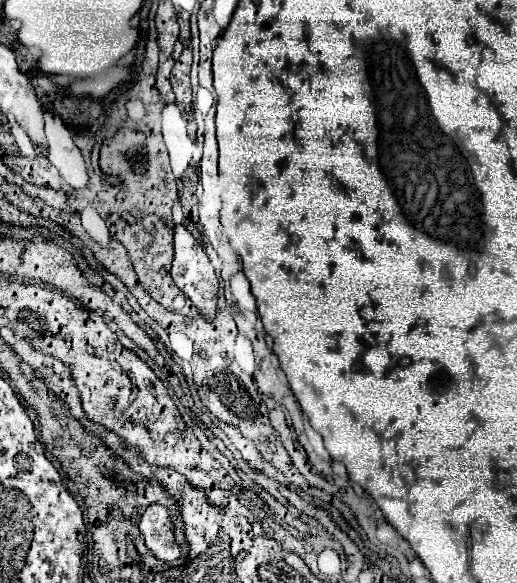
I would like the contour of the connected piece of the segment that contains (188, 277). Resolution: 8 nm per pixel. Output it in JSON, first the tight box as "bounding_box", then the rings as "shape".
{"bounding_box":[170,226,218,322],"shape":[[[174,226],[174,248],[176,248],[176,254],[174,254],[174,262],[172,262],[172,270],[170,270],[170,276],[174,280],[174,284],[190,298],[190,302],[200,310],[200,314],[214,322],[216,314],[218,314],[218,278],[216,278],[216,272],[208,260],[208,256],[204,254],[200,242],[182,226]]]}

